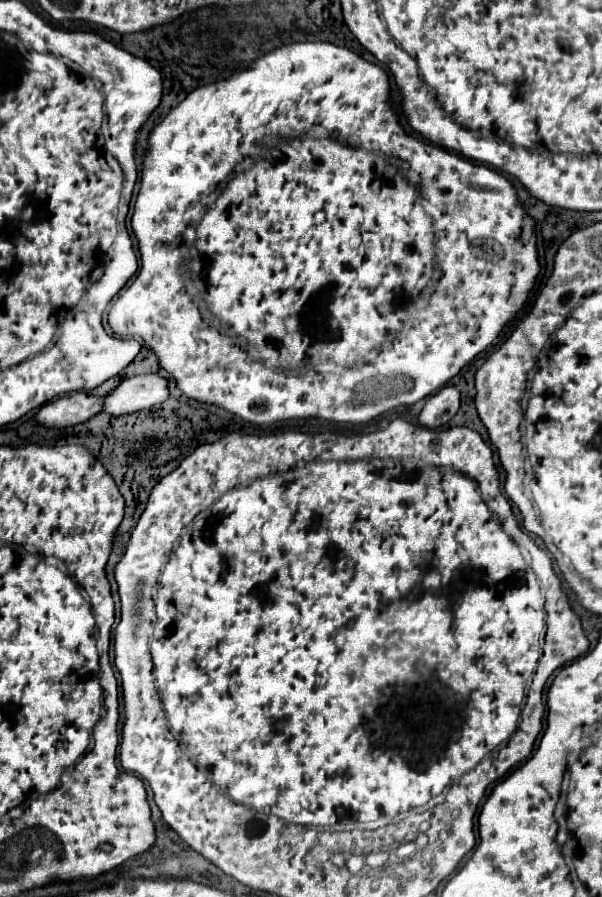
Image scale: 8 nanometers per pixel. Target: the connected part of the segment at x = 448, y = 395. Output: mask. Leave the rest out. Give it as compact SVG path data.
M452 385L442 387L438 393L434 393L426 401L422 413L418 415L418 421L420 421L420 425L430 427L430 429L440 427L440 425L448 423L456 415L458 407L460 407L460 393L458 393L458 389L452 387Z

